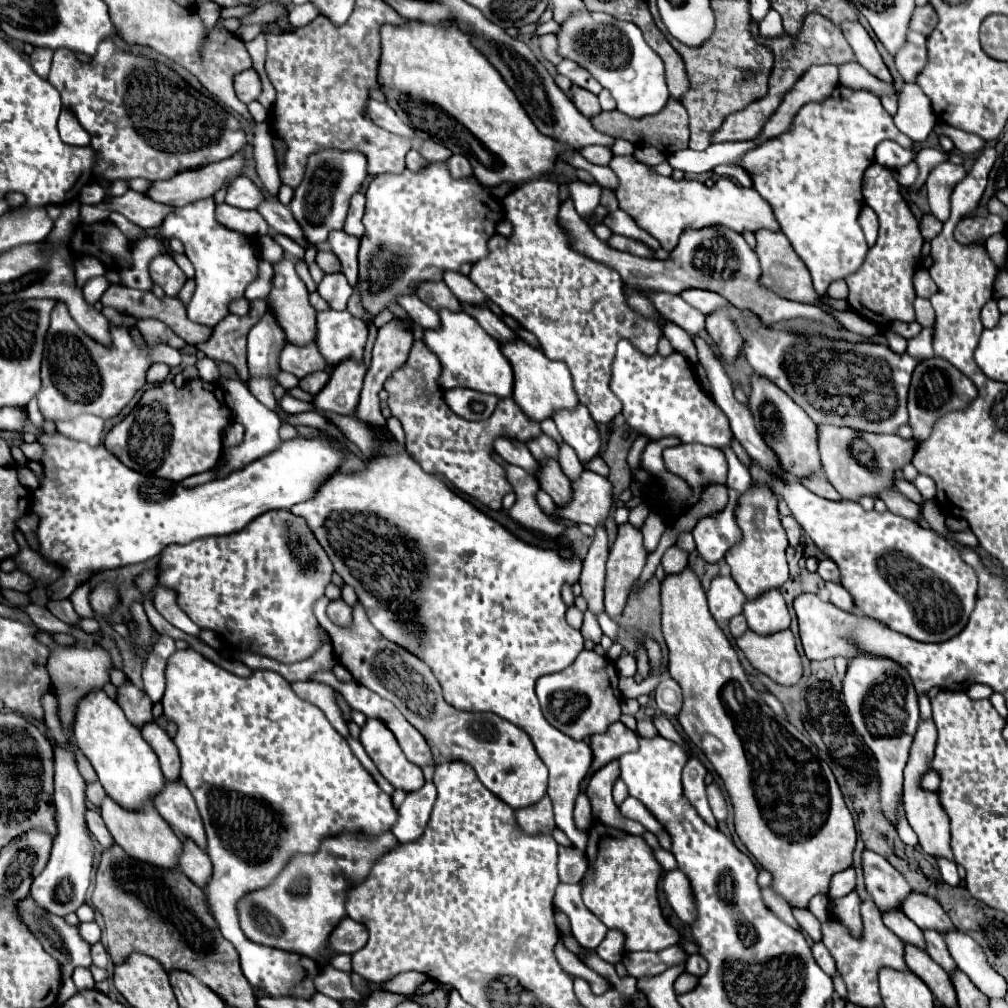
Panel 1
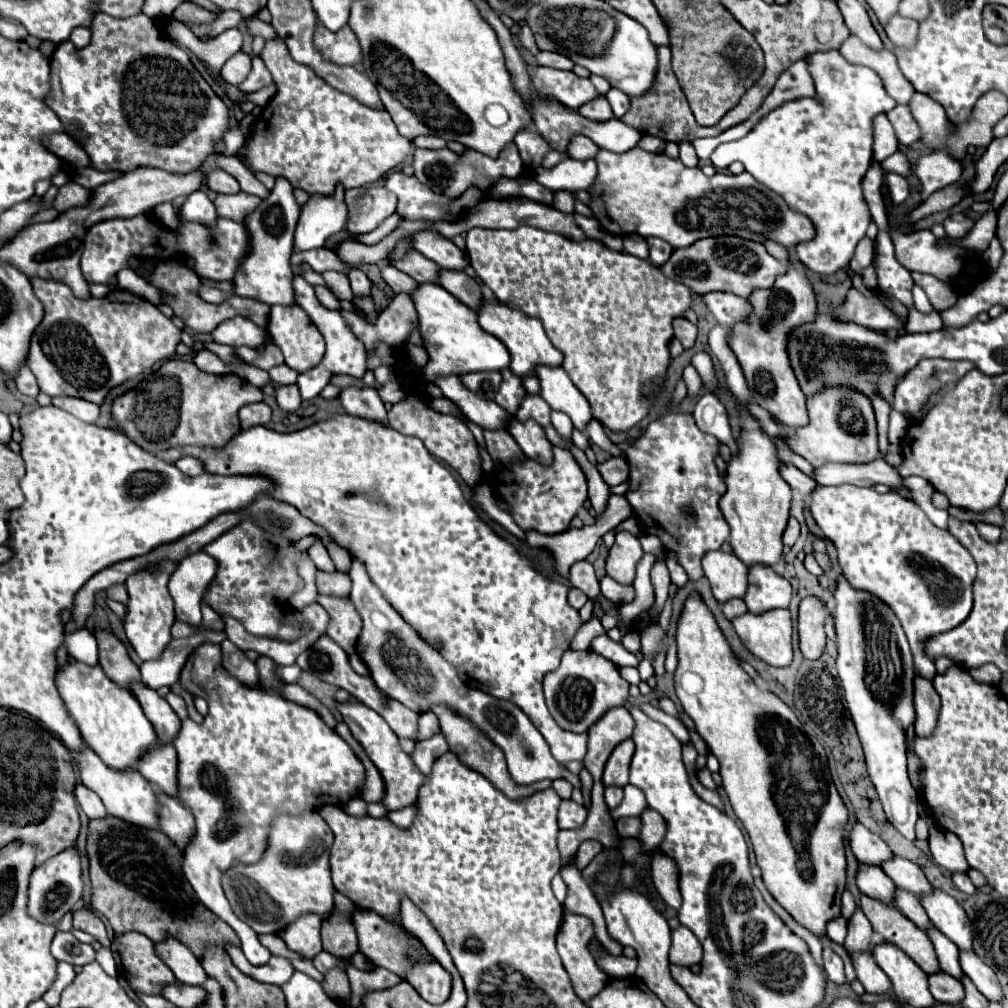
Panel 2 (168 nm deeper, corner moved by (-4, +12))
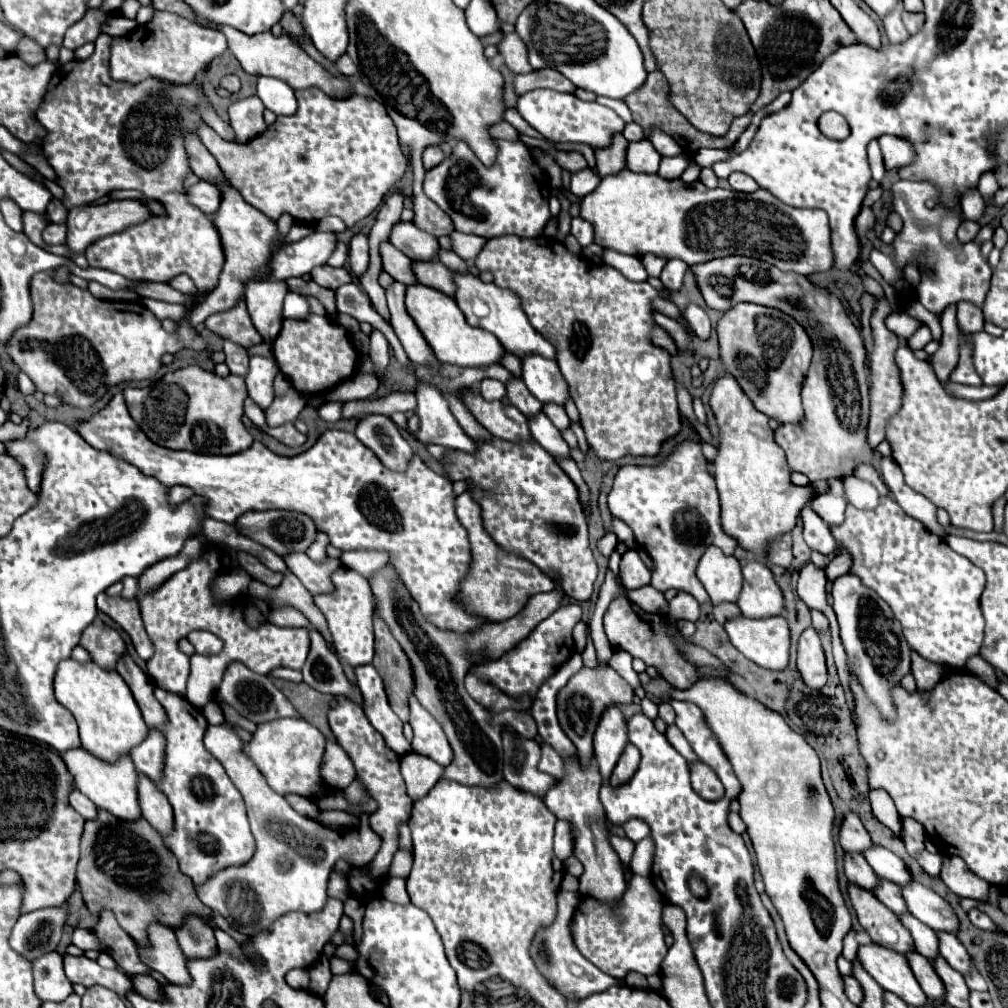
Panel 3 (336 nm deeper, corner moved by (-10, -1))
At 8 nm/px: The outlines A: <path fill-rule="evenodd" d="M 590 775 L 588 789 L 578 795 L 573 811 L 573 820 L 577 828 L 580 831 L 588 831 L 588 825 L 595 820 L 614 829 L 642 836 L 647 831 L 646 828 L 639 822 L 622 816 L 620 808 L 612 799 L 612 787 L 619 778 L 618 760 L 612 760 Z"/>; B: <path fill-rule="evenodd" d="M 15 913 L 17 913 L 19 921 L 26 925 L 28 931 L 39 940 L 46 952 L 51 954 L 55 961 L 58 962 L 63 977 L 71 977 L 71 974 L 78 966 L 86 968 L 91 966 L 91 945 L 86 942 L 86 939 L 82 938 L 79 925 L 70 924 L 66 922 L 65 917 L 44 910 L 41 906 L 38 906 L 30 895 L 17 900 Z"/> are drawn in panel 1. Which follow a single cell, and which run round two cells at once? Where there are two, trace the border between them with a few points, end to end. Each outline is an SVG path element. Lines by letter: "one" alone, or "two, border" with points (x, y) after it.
A: two, border (585, 792), (590, 804), (590, 813), (594, 819)
B: one

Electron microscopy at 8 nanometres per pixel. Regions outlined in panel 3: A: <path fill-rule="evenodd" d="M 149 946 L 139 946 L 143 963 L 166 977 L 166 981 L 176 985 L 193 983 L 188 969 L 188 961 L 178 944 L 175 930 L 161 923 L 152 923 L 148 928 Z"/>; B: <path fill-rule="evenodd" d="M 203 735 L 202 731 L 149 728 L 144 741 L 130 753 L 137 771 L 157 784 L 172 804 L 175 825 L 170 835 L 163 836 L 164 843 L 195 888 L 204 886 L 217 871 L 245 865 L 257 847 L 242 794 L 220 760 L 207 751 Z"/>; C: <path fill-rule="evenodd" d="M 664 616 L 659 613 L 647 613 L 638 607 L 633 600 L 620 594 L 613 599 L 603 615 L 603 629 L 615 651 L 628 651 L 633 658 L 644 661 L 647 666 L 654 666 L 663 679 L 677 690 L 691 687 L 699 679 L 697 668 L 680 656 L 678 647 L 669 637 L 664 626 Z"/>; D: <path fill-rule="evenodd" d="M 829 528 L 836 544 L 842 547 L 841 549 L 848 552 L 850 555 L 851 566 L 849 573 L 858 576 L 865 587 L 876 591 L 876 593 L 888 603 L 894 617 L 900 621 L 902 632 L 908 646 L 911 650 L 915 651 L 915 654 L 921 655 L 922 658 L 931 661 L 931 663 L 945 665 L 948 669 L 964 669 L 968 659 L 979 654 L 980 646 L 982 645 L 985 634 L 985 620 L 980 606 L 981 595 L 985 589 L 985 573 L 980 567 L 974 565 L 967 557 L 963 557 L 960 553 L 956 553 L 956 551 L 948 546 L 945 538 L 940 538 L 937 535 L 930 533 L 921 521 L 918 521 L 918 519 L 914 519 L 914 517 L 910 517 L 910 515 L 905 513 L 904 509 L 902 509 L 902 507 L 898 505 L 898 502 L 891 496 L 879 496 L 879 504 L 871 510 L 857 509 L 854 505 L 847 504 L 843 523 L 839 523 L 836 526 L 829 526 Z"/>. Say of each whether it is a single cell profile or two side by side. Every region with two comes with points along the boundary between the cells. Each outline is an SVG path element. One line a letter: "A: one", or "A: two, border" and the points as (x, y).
A: one
B: two, border (164, 731), (164, 766), (163, 774), (158, 784)
C: one
D: one

